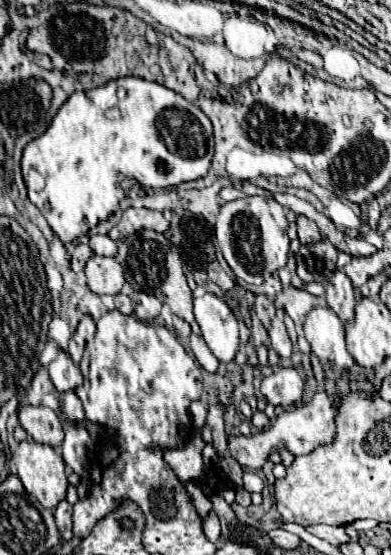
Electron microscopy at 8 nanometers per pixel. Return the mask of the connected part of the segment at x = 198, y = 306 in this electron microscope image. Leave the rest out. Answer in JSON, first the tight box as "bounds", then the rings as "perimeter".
{"bounds":[193,293,239,363],"perimeter":[[[205,293],[193,301],[193,313],[211,353],[223,363],[233,361],[239,351],[239,325],[227,303],[213,293]]]}

